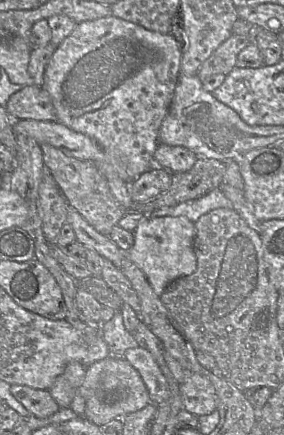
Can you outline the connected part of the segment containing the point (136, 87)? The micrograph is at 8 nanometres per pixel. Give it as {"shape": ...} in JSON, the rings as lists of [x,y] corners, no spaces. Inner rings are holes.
{"shape":[[[105,16],[95,20],[83,21],[78,23],[73,31],[68,35],[59,46],[57,46],[50,61],[48,62],[45,73],[43,88],[51,97],[55,113],[56,121],[66,127],[85,134],[92,138],[104,153],[104,158],[101,161],[94,162],[98,171],[107,179],[121,179],[126,183],[131,183],[143,173],[152,169],[154,164],[154,153],[159,144],[158,135],[161,124],[168,114],[169,108],[173,101],[175,88],[180,76],[182,48],[180,43],[171,34],[162,34],[155,31],[150,31],[141,25],[129,22],[115,16]]]}

